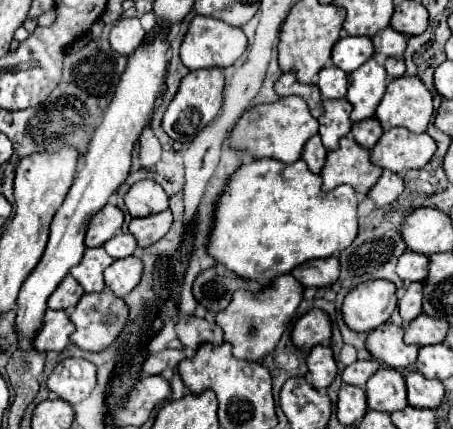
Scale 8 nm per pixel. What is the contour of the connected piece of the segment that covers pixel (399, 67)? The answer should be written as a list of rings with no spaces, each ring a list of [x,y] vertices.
[[[388,57],[388,59],[384,61],[384,67],[386,67],[390,79],[394,79],[394,77],[402,77],[402,75],[406,73],[404,59],[400,59],[400,57]]]

